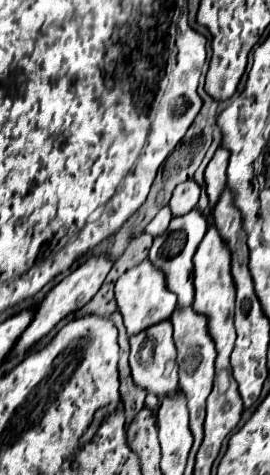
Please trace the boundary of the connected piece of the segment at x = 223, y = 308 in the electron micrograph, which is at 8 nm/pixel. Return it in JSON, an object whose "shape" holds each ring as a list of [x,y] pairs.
{"shape":[[[211,223],[203,241],[199,243],[195,257],[195,299],[193,299],[193,309],[205,313],[209,317],[209,331],[213,333],[213,341],[217,345],[217,361],[215,367],[217,371],[227,369],[229,353],[233,351],[233,341],[235,341],[235,325],[233,325],[233,305],[235,305],[235,283],[231,275],[231,253],[227,243],[221,239],[217,233],[217,227]]]}

